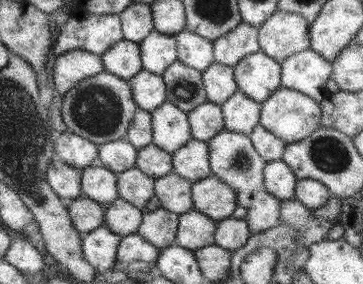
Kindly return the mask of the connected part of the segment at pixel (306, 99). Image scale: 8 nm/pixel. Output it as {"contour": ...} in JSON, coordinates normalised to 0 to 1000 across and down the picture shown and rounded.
{"contour":[[[774,303],[722,363],[716,437],[796,507],[871,465],[884,426],[882,359],[813,313]]]}

